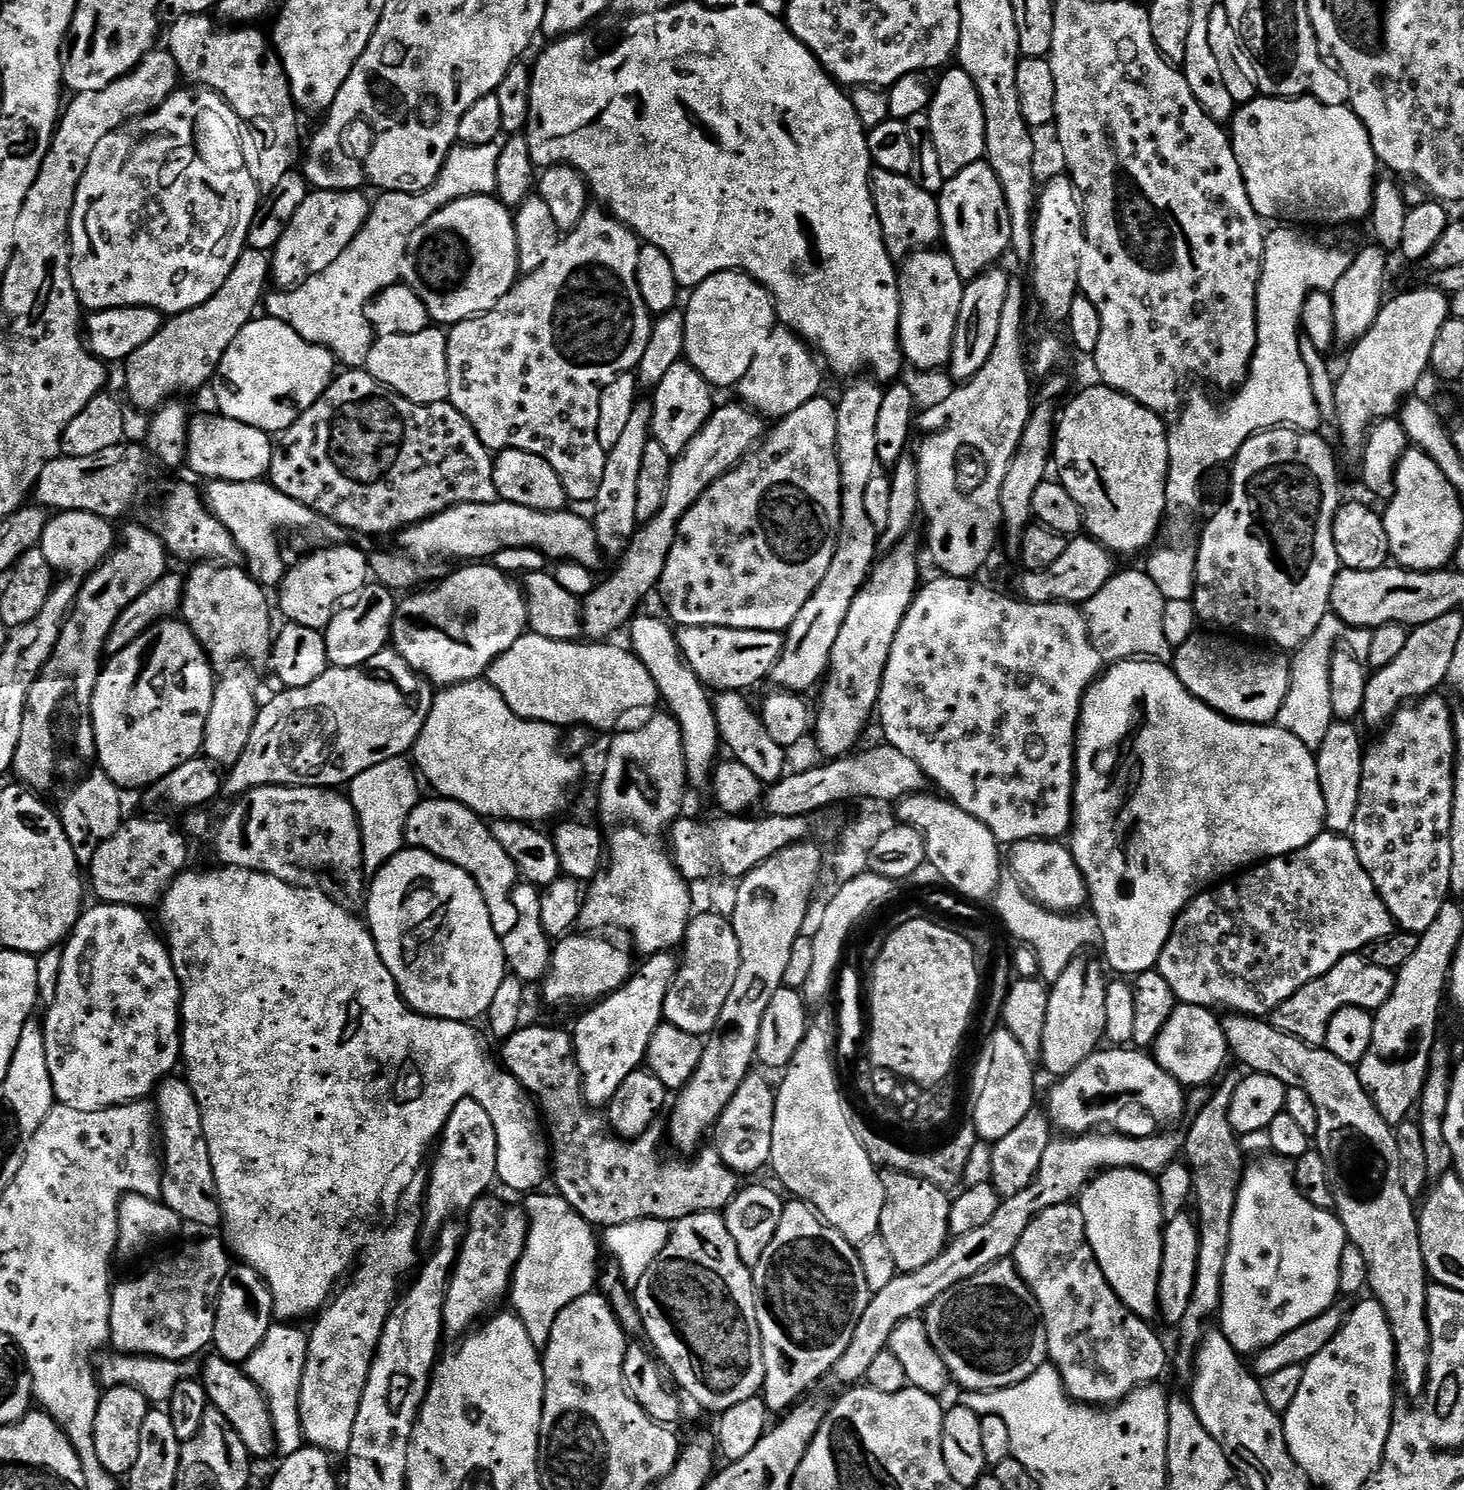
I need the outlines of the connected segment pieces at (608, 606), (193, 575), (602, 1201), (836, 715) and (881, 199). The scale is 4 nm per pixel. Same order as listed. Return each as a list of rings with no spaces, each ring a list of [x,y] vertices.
[[[743,403],[724,404],[713,411],[712,417],[702,426],[702,430],[688,443],[686,450],[675,457],[670,470],[670,482],[666,486],[666,498],[662,510],[654,519],[641,523],[633,534],[620,569],[609,580],[601,579],[592,593],[583,597],[582,615],[584,636],[592,642],[604,642],[620,627],[627,625],[637,615],[640,603],[651,592],[657,591],[662,570],[666,570],[666,558],[674,546],[676,527],[688,513],[690,506],[718,478],[722,478],[731,468],[735,468],[749,452],[763,441],[766,435],[765,417],[755,408]]]
[[[201,561],[195,563],[191,568],[193,568],[187,576],[185,577],[185,586],[184,586],[184,598],[181,604],[181,617],[183,618],[184,623],[187,625],[189,629],[196,635],[196,640],[199,644],[204,647],[204,653],[208,655],[209,661],[213,665],[219,666],[219,664],[224,664],[223,666],[232,666],[237,662],[248,662],[244,660],[264,660],[267,661],[269,657],[272,655],[272,646],[274,643],[274,627],[272,628],[272,618],[270,616],[270,604],[268,602],[268,598],[265,594],[267,592],[263,585],[257,583],[255,579],[253,579],[250,572],[243,567],[236,567],[236,564],[221,564],[213,561]]]
[[[532,1024],[529,1028],[527,1028],[527,1026],[521,1026],[516,1032],[510,1034],[509,1037],[504,1038],[499,1046],[501,1046],[501,1057],[499,1056],[499,1059],[502,1061],[502,1064],[502,1059],[504,1059],[505,1064],[503,1064],[503,1067],[506,1069],[506,1072],[506,1067],[508,1067],[509,1074],[513,1076],[511,1079],[523,1085],[525,1090],[528,1091],[529,1096],[536,1101],[543,1123],[546,1125],[546,1135],[550,1141],[550,1172],[554,1180],[556,1176],[555,1191],[582,1219],[587,1220],[589,1224],[605,1229],[618,1226],[622,1222],[634,1222],[642,1218],[654,1218],[655,1220],[675,1222],[686,1218],[690,1214],[698,1214],[699,1212],[720,1212],[727,1208],[729,1201],[736,1196],[738,1191],[738,1183],[736,1184],[736,1180],[738,1180],[737,1173],[730,1171],[726,1166],[726,1162],[722,1162],[722,1154],[715,1146],[701,1147],[698,1154],[693,1155],[691,1159],[663,1160],[663,1158],[660,1157],[660,1147],[664,1144],[664,1138],[666,1142],[666,1128],[663,1123],[657,1122],[650,1125],[641,1136],[637,1136],[634,1140],[626,1140],[617,1136],[616,1133],[608,1127],[605,1117],[601,1115],[599,1111],[594,1110],[592,1105],[588,1103],[588,1099],[584,1097],[584,1079],[580,1073],[580,1066],[578,1064],[578,1058],[576,1057],[576,1042],[571,1031],[563,1032],[560,1028],[543,1028],[540,1024]]]
[[[909,534],[891,549],[888,557],[881,559],[868,573],[868,581],[864,583],[859,594],[854,598],[850,610],[846,614],[846,622],[842,630],[838,630],[838,642],[834,642],[832,657],[828,663],[828,671],[822,681],[820,692],[820,709],[814,712],[814,736],[816,744],[824,758],[839,758],[849,755],[857,747],[860,735],[864,732],[864,723],[873,719],[880,702],[880,683],[886,670],[886,662],[890,650],[894,646],[894,638],[902,626],[902,618],[910,610],[912,598],[918,591],[920,580],[920,552],[922,556],[922,540],[916,534]]]
[[[876,168],[872,173],[872,197],[882,226],[886,250],[897,262],[941,243],[944,227],[940,217],[940,202],[933,193],[923,192],[913,182],[911,175],[894,174],[890,170]]]

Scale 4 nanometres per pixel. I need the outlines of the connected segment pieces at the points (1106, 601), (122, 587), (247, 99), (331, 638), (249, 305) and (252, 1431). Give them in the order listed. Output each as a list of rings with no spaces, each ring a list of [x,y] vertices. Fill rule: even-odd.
[[[1117,571],[1108,579],[1106,586],[1094,594],[1094,598],[1082,605],[1084,619],[1088,621],[1088,633],[1098,654],[1108,662],[1133,658],[1167,661],[1173,655],[1174,646],[1166,642],[1166,633],[1162,630],[1164,602],[1162,590],[1150,582],[1147,571]]]
[[[132,524],[122,532],[122,543],[113,547],[87,573],[76,603],[61,626],[53,653],[30,686],[21,737],[11,767],[21,785],[44,794],[47,788],[55,786],[63,772],[76,772],[87,760],[96,760],[92,698],[102,667],[100,655],[104,656],[106,652],[104,642],[120,612],[169,571],[168,560],[169,553],[155,531],[151,527],[139,528]]]
[[[180,14],[175,17],[176,21],[172,25],[167,25],[168,44],[166,50],[174,58],[178,66],[181,77],[185,81],[196,84],[192,86],[203,86],[205,89],[217,92],[222,96],[227,104],[235,108],[240,115],[241,121],[256,124],[260,132],[264,132],[264,148],[256,152],[256,164],[254,175],[257,184],[260,185],[261,193],[267,194],[274,186],[278,186],[278,181],[282,179],[282,174],[293,171],[296,160],[296,151],[301,151],[300,128],[296,125],[296,115],[298,109],[292,103],[292,91],[288,85],[288,76],[284,72],[284,64],[280,61],[280,56],[267,35],[259,32],[256,26],[236,26],[233,32],[227,32],[224,28],[216,28],[216,24],[208,14]]]
[[[369,582],[360,589],[355,599],[333,612],[332,621],[323,629],[329,665],[333,668],[357,668],[374,658],[374,654],[385,651],[390,644],[397,603],[394,592],[386,585]]]
[[[245,247],[226,282],[222,282],[220,289],[206,303],[165,319],[158,334],[128,356],[123,365],[124,388],[132,399],[129,400],[131,407],[155,410],[179,397],[179,392],[196,392],[208,379],[211,381],[217,375],[230,342],[234,342],[234,338],[238,338],[240,331],[257,315],[269,284],[269,253]]]
[[[215,1354],[209,1356],[209,1360],[202,1364],[202,1383],[208,1395],[209,1405],[217,1408],[226,1418],[226,1422],[234,1426],[238,1438],[246,1442],[249,1456],[260,1461],[270,1454],[273,1455],[276,1452],[276,1435],[272,1425],[272,1415],[262,1390],[258,1390],[256,1383],[245,1374],[239,1363]]]

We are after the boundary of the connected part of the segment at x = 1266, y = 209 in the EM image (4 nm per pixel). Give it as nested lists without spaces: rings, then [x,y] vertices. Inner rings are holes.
[[[1260,94],[1249,104],[1237,107],[1230,121],[1230,139],[1234,158],[1238,158],[1238,166],[1244,172],[1246,194],[1254,210],[1265,221],[1271,222],[1280,215],[1288,222],[1317,220],[1320,224],[1344,224],[1363,216],[1365,219],[1371,213],[1378,161],[1370,134],[1351,107],[1323,104],[1308,94],[1295,98]]]

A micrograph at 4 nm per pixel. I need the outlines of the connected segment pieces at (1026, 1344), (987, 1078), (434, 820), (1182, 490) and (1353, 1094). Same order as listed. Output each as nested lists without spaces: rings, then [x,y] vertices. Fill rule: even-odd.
[[[1015,1259],[1000,1260],[986,1270],[974,1274],[974,1278],[963,1280],[958,1286],[946,1290],[928,1308],[922,1319],[926,1334],[942,1362],[948,1367],[949,1377],[956,1380],[965,1392],[993,1392],[1022,1383],[1048,1360],[1048,1343],[1043,1323],[1038,1319],[1034,1294],[1020,1277]]]
[[[1000,1026],[984,1044],[976,1069],[972,1072],[972,1088],[976,1091],[976,1105],[972,1108],[970,1123],[976,1127],[977,1137],[984,1142],[995,1142],[1006,1138],[1026,1114],[1030,1114],[1036,1100],[1036,1076],[1032,1073],[1034,1062],[1022,1050],[1014,1034]],[[1036,1100],[1036,1101],[1035,1101]]]
[[[432,798],[421,799],[416,809],[406,822],[405,845],[409,848],[421,848],[462,870],[466,870],[478,882],[482,896],[486,898],[486,906],[490,910],[490,922],[494,922],[494,930],[503,938],[514,930],[518,922],[518,910],[512,901],[512,891],[518,883],[516,864],[502,850],[502,846],[494,838],[491,827],[462,802]]]
[[[1284,226],[1288,228],[1276,228],[1267,233],[1264,237],[1264,271],[1260,273],[1260,282],[1256,285],[1256,325],[1258,326],[1258,342],[1256,349],[1252,355],[1252,364],[1248,368],[1248,375],[1244,378],[1244,383],[1239,388],[1231,393],[1232,396],[1228,400],[1228,408],[1219,408],[1210,397],[1204,392],[1187,393],[1186,399],[1182,404],[1182,411],[1178,417],[1180,425],[1174,427],[1168,433],[1168,481],[1166,482],[1166,502],[1168,503],[1167,511],[1171,513],[1170,520],[1173,520],[1178,527],[1184,528],[1188,524],[1188,515],[1195,510],[1200,504],[1200,479],[1207,474],[1211,468],[1216,468],[1219,464],[1227,465],[1229,462],[1236,459],[1238,450],[1250,437],[1258,432],[1264,431],[1266,428],[1279,428],[1287,426],[1290,428],[1299,428],[1302,432],[1315,432],[1321,427],[1320,411],[1318,410],[1318,402],[1316,395],[1312,389],[1310,382],[1310,374],[1306,374],[1306,362],[1302,362],[1302,350],[1298,350],[1298,338],[1302,335],[1300,326],[1300,315],[1302,314],[1302,306],[1306,302],[1306,298],[1311,292],[1332,292],[1334,286],[1338,286],[1338,282],[1342,278],[1342,274],[1346,274],[1346,270],[1350,270],[1352,265],[1353,253],[1347,252],[1344,248],[1327,248],[1324,244],[1319,244],[1316,240],[1311,240],[1308,236],[1303,236],[1300,232],[1295,232],[1295,227]]]
[[[1228,1014],[1223,1017],[1222,1023],[1229,1053],[1233,1057],[1237,1056],[1248,1067],[1249,1073],[1270,1074],[1270,1078],[1278,1078],[1278,1082],[1282,1082],[1288,1088],[1306,1090],[1310,1102],[1314,1102],[1314,1110],[1318,1114],[1314,1148],[1322,1154],[1322,1162],[1326,1162],[1334,1194],[1334,1211],[1342,1222],[1344,1235],[1351,1244],[1358,1246],[1358,1250],[1362,1250],[1362,1258],[1366,1258],[1368,1288],[1374,1299],[1382,1306],[1386,1330],[1394,1338],[1399,1387],[1403,1395],[1405,1392],[1408,1396],[1416,1396],[1415,1398],[1423,1397],[1424,1387],[1428,1385],[1430,1332],[1426,1298],[1430,1277],[1422,1254],[1418,1212],[1406,1190],[1402,1190],[1404,1170],[1400,1166],[1398,1142],[1393,1125],[1387,1124],[1382,1114],[1378,1114],[1371,1096],[1366,1094],[1362,1086],[1359,1071],[1353,1065],[1342,1062],[1342,1058],[1334,1058],[1334,1054],[1330,1054],[1327,1048],[1307,1044],[1298,1038],[1288,1036],[1264,1018]]]

